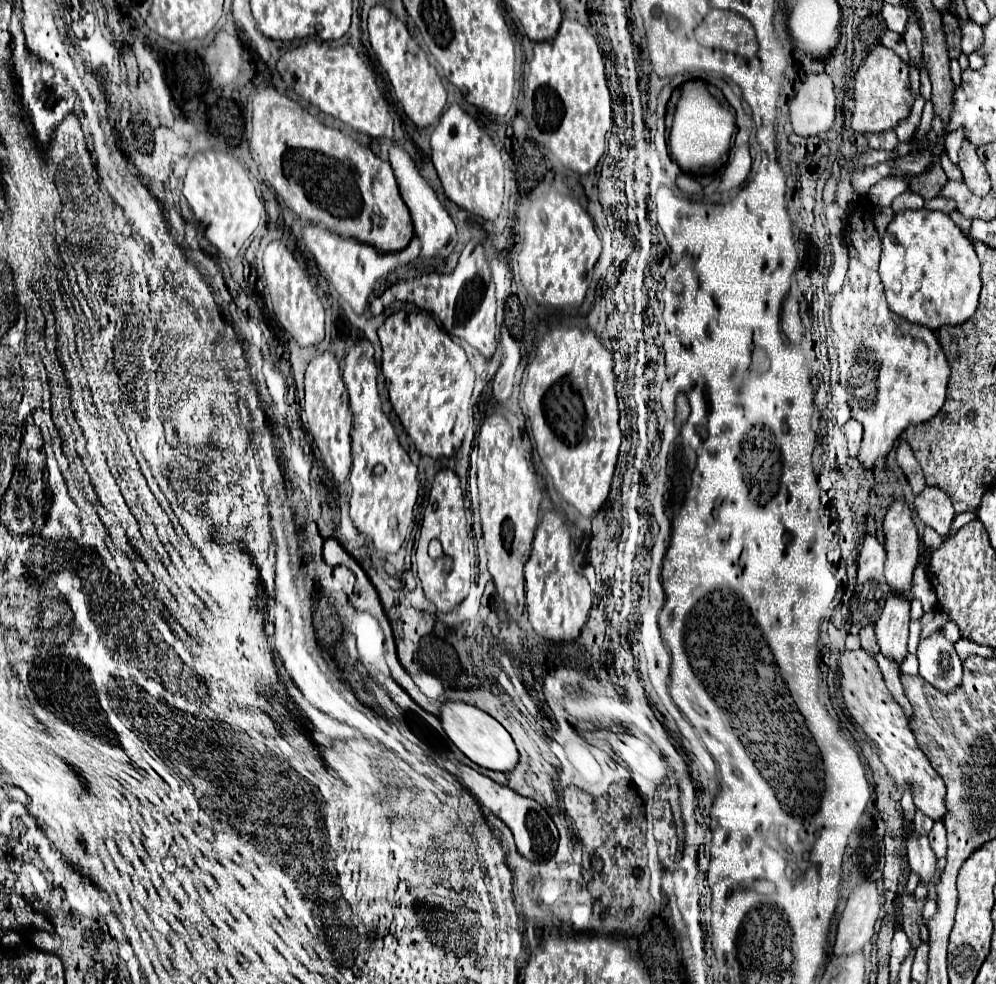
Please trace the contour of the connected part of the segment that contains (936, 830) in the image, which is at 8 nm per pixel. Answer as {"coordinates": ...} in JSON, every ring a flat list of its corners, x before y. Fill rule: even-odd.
{"coordinates":[[934,822,934,828,932,828,932,832,930,832,928,838,930,838,930,846,932,846,934,854,936,854,938,858,942,858,942,856,946,854,946,848,948,848,944,824,942,824,942,822]]}

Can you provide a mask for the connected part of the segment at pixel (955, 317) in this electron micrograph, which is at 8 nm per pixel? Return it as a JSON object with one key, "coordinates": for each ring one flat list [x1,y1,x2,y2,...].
{"coordinates":[[926,208,898,212,886,228,882,238,882,260,880,260,880,278,884,284,884,294,890,308,908,318,910,322,928,326,936,330,944,324,962,324,966,322,978,306,980,294,980,262,974,252,968,236,950,220,944,212,932,212]]}

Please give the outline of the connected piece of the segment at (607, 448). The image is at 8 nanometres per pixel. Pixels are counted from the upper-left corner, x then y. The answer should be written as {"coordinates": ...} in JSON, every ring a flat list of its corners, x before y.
{"coordinates":[[556,328,540,342,522,392,536,450,560,496,582,516,598,512,610,492,620,448,614,382,612,352,600,344,594,332]]}

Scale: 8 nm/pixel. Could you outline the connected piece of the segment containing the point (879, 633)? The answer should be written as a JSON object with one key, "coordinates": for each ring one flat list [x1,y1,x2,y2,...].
{"coordinates":[[892,592,876,622,876,638,880,642,882,654,894,658,898,664,906,656,908,624,910,624,910,598]]}

